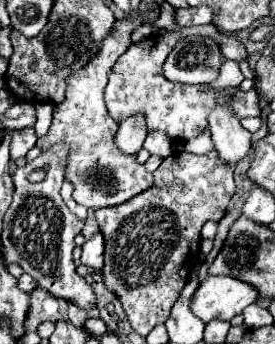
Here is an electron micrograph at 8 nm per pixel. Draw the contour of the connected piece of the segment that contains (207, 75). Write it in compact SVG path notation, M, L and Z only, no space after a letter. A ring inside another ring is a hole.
M187 37L169 53L163 73L169 81L211 83L219 77L225 55L211 37Z

